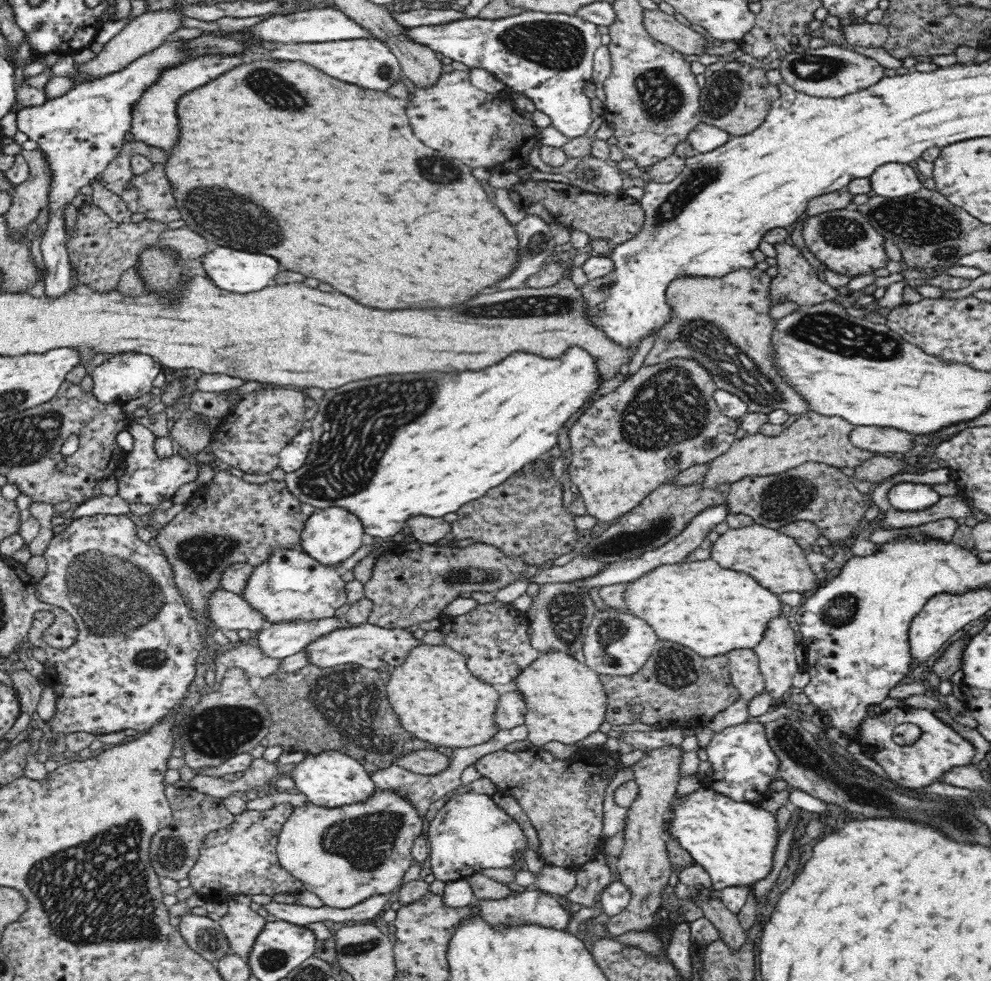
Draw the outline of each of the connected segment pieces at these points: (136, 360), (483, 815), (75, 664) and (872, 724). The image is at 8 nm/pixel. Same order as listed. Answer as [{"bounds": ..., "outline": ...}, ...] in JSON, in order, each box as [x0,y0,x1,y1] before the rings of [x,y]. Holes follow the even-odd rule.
[{"bounds":[88,352,162,406],"outline":[[[118,352],[102,362],[101,366],[90,368],[88,372],[94,384],[91,391],[94,397],[104,405],[118,404],[122,406],[131,400],[140,398],[143,394],[150,393],[153,389],[152,382],[162,372],[162,368],[148,354]]]},{"bounds":[427,790,527,884],"outline":[[[468,790],[454,794],[439,810],[435,818],[429,822],[427,839],[430,844],[432,874],[436,880],[444,884],[466,879],[468,876],[479,873],[483,868],[518,869],[522,867],[523,859],[514,858],[514,854],[517,850],[524,852],[527,845],[526,836],[520,826],[492,801],[491,796]]]},{"bounds":[26,514,204,738],"outline":[[[97,514],[83,516],[73,521],[64,531],[55,534],[43,553],[47,563],[47,570],[42,579],[36,581],[34,594],[40,602],[67,610],[75,618],[79,630],[79,638],[75,645],[66,649],[54,649],[47,644],[42,645],[42,618],[38,618],[38,622],[34,622],[34,630],[30,630],[30,638],[26,638],[26,646],[40,646],[47,654],[45,683],[56,695],[56,712],[54,712],[54,716],[50,720],[44,721],[48,738],[56,738],[59,734],[69,735],[75,732],[110,734],[110,732],[124,731],[126,728],[132,728],[132,730],[136,731],[148,731],[155,725],[154,723],[166,717],[174,706],[180,704],[186,696],[188,686],[192,684],[194,676],[196,676],[196,658],[198,658],[200,650],[204,648],[198,621],[190,613],[189,604],[180,596],[168,559],[164,558],[163,554],[157,554],[150,549],[148,543],[138,539],[136,537],[136,528],[136,523],[131,515]]]},{"bounds":[843,704,974,789],"outline":[[[906,704],[902,707],[883,710],[876,716],[867,715],[856,728],[850,728],[850,732],[843,734],[850,741],[858,743],[866,754],[870,754],[870,758],[882,767],[888,778],[898,785],[912,789],[930,786],[942,774],[950,772],[954,766],[966,766],[974,758],[974,745],[960,737],[954,729],[944,725],[944,721],[934,717],[930,709],[912,708]],[[904,722],[912,722],[921,729],[920,738],[910,746],[896,745],[892,741],[892,729]]]}]

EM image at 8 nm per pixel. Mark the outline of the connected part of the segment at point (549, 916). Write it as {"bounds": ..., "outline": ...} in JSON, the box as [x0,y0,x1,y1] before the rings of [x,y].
{"bounds":[474,890,572,930],"outline":[[[539,890],[521,892],[515,897],[508,895],[500,901],[494,899],[478,900],[474,908],[478,908],[482,919],[493,926],[502,925],[540,925],[556,930],[568,928],[572,917],[569,910],[565,910],[549,893]]]}

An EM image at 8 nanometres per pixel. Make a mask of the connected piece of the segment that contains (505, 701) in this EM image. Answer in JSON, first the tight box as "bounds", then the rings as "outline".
{"bounds":[494,688,526,731],"outline":[[[506,688],[504,692],[499,695],[496,712],[494,712],[494,725],[498,731],[510,730],[516,726],[524,725],[526,712],[526,703],[522,699],[520,693]]]}

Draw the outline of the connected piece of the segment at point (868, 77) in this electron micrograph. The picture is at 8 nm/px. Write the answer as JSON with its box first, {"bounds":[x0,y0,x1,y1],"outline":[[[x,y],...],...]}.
{"bounds":[779,44,884,98],"outline":[[[801,44],[786,49],[779,64],[783,82],[799,93],[818,98],[840,98],[854,94],[878,82],[884,74],[876,60],[856,51],[828,45],[823,48],[811,48]]]}

